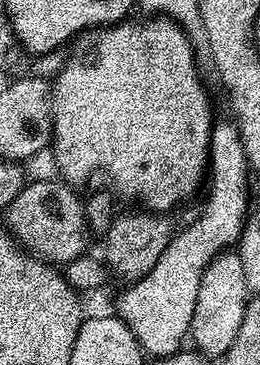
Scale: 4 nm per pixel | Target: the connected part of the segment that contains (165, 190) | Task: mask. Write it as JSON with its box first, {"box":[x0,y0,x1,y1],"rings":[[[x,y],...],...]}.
{"box":[52,16,216,212],"rings":[[[146,16],[143,22],[123,20],[109,26],[100,26],[77,35],[73,43],[74,55],[65,59],[62,71],[52,82],[52,151],[54,162],[63,179],[70,184],[86,182],[97,170],[106,170],[106,174],[114,182],[122,185],[122,194],[126,198],[135,198],[143,202],[145,209],[150,212],[170,212],[173,206],[181,204],[185,198],[190,198],[198,190],[208,174],[208,159],[210,157],[210,132],[216,122],[214,110],[210,107],[210,94],[202,83],[200,63],[194,56],[194,45],[178,23],[165,16]]]}

